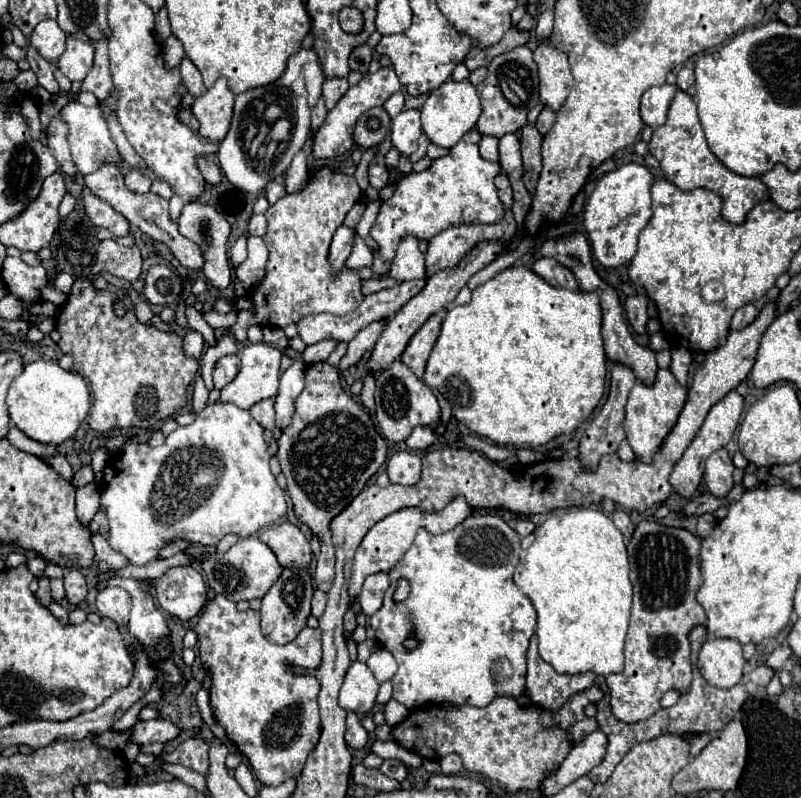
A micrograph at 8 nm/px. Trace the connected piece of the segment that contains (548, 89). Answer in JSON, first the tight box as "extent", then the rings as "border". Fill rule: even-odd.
{"extent":[533,43,573,111],"border":[[[541,43],[533,53],[533,61],[537,63],[539,69],[541,103],[557,111],[567,99],[569,89],[573,85],[569,59],[563,51],[555,49],[553,45]]]}

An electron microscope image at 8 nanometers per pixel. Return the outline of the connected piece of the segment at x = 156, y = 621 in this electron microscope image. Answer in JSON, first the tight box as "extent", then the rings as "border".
{"extent":[97,577,171,647],"border":[[[113,577],[113,579],[105,579],[105,581],[97,583],[99,589],[103,589],[105,585],[119,585],[131,593],[133,607],[131,607],[131,615],[129,615],[129,633],[143,647],[153,647],[153,645],[157,645],[159,637],[171,635],[171,631],[167,627],[167,617],[155,607],[147,581]]]}

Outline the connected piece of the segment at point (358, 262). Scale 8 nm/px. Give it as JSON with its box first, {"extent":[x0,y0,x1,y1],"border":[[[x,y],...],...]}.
{"extent":[345,235,373,269],"border":[[[355,235],[353,251],[345,263],[349,269],[361,269],[361,267],[371,267],[373,265],[373,251],[363,243],[359,235]]]}

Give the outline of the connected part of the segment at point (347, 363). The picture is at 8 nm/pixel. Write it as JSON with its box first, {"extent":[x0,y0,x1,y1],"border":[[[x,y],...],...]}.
{"extent":[339,321,385,371],"border":[[[375,321],[375,323],[367,325],[365,329],[361,329],[361,331],[349,341],[347,355],[341,359],[339,369],[345,371],[345,369],[349,369],[351,365],[357,365],[357,363],[365,357],[365,353],[369,353],[369,351],[375,347],[377,339],[381,337],[383,327],[385,327],[385,321]]]}

